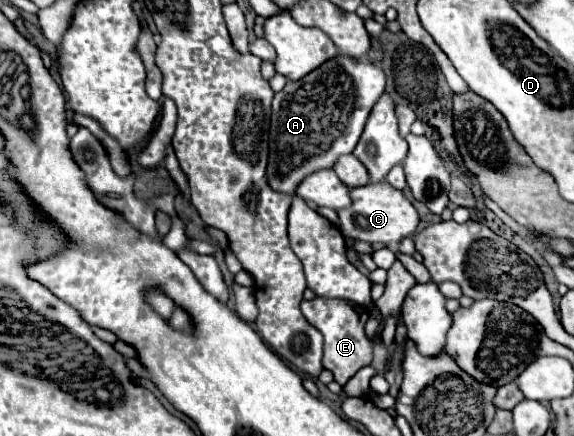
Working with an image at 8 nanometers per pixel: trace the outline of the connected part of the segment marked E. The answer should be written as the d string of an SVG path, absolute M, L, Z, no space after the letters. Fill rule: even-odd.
M315 297L311 301L301 303L301 311L305 319L317 327L325 339L325 353L323 353L323 367L329 369L335 375L335 381L339 385L345 385L361 367L371 363L373 349L369 339L365 337L365 321L369 315L365 315L365 309L357 313L355 305L345 299L323 299Z

